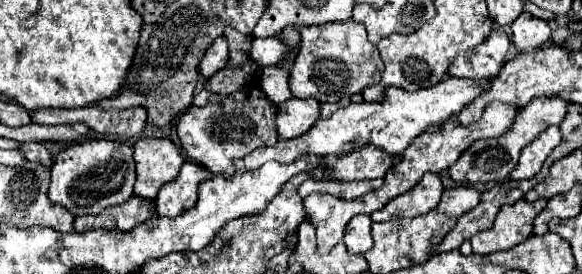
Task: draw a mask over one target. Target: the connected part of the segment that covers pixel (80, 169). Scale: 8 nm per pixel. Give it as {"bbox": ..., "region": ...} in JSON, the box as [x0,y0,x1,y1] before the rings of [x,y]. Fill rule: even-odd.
{"bbox":[49,140,135,216],"region":[[[85,140],[61,150],[55,156],[51,166],[51,184],[49,200],[71,210],[73,216],[99,214],[109,206],[127,202],[133,196],[135,184],[135,164],[133,164],[133,146],[123,140]],[[71,184],[71,200],[69,200]]]}

